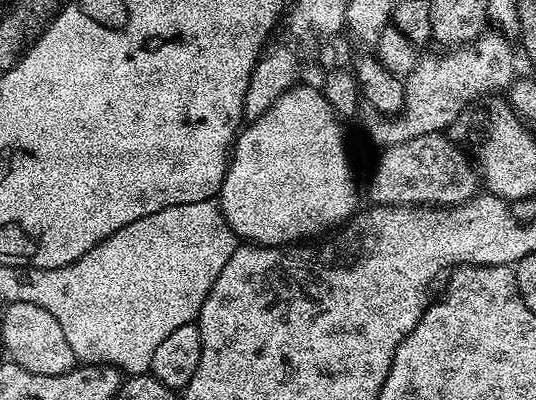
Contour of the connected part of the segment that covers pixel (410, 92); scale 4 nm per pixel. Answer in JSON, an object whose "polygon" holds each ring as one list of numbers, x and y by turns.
{"polygon":[[482,33,470,44,446,51,449,53,443,58,437,58,433,54,425,57,422,55,408,75,404,77,405,98,401,111,392,116,386,116,384,113,376,112,373,109,366,111,365,118,368,122,365,128,372,142,379,145,379,148,386,148,397,145,399,142,410,141,411,138,422,137,423,134,446,131,471,106,469,104,477,99,480,101,498,94,502,87,509,82,509,74,517,74,517,64,515,64,515,56,511,48,512,43,508,37,502,33,496,33]]}

